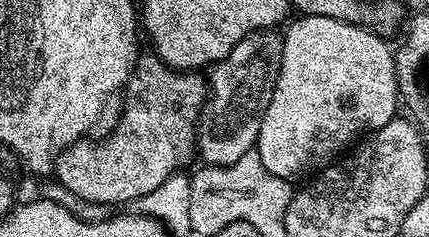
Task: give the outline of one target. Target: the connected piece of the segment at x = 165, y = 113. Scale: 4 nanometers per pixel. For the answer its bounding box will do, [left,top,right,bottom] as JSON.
[55,53,208,205]

